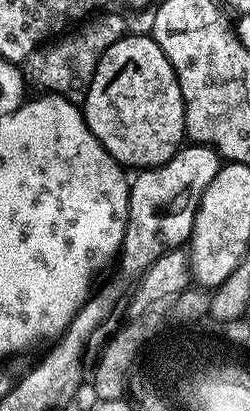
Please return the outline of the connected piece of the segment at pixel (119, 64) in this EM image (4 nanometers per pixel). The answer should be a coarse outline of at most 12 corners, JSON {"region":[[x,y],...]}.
{"region":[[151,35],[98,59],[84,121],[122,167],[185,144],[184,100]]}

